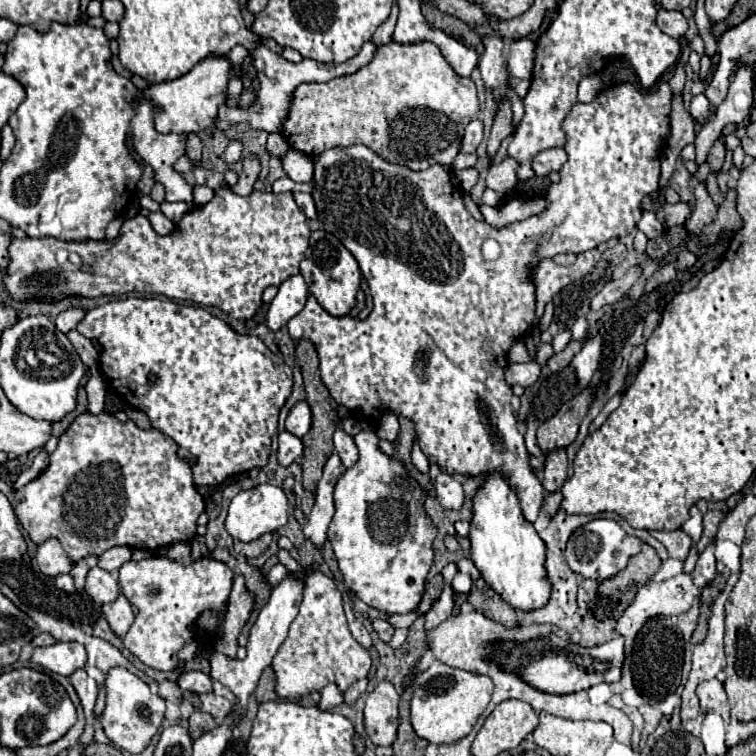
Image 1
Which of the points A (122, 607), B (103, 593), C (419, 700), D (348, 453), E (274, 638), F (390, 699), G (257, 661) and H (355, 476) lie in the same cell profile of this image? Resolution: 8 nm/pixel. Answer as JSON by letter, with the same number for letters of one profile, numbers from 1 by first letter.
{"A":1,"B":2,"C":3,"D":4,"E":5,"F":6,"G":5,"H":7}

